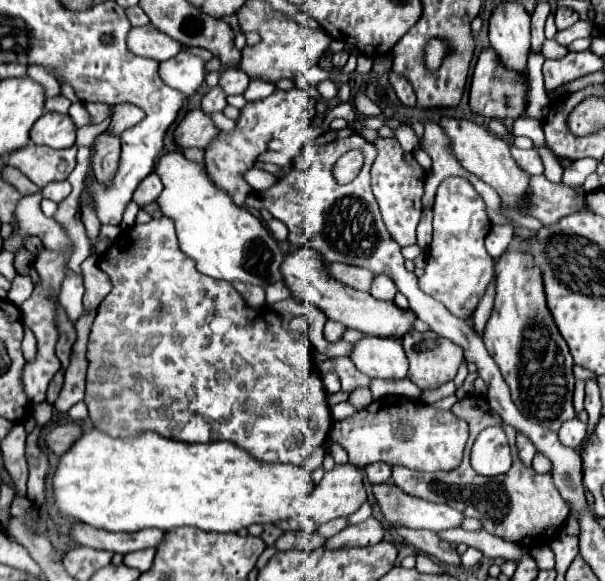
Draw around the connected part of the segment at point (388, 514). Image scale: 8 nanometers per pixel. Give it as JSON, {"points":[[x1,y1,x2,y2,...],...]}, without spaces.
{"points":[[392,481,372,485,372,493,378,501,378,507,384,519,396,527,396,523,404,523,404,527,412,529,430,529,442,531,450,527,460,527,464,515,448,505,430,503,418,497,404,495]]}

